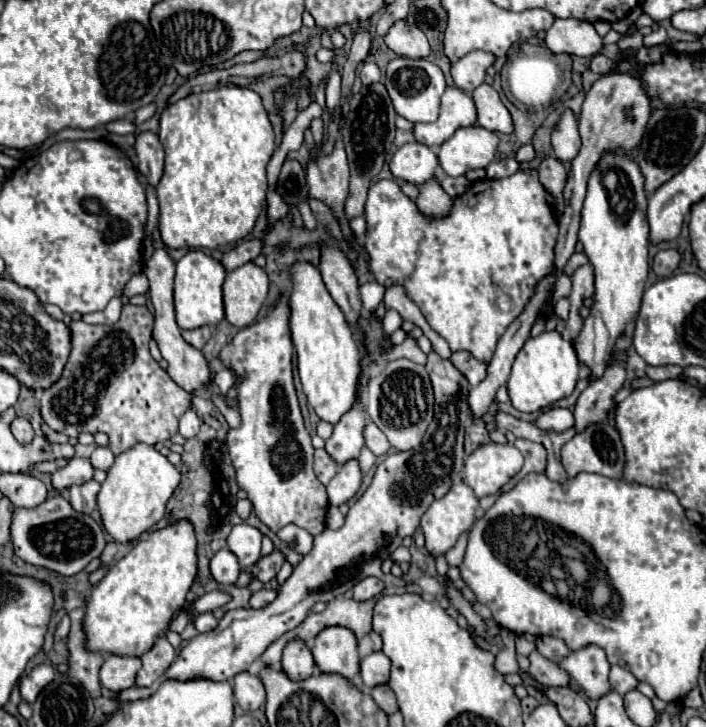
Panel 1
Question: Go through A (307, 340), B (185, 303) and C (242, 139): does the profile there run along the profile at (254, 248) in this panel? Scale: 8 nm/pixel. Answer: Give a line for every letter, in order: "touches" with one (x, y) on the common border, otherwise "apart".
A: apart
B: touches (224, 265)
C: touches (237, 242)

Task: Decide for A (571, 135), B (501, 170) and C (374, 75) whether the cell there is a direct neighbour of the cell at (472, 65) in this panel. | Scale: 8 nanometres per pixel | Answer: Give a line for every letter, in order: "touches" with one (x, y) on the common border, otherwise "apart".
A: apart
B: apart
C: apart

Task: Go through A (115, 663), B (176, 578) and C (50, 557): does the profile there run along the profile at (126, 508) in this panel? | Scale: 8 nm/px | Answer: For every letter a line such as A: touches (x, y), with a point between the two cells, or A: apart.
A: apart
B: touches (140, 537)
C: touches (103, 529)

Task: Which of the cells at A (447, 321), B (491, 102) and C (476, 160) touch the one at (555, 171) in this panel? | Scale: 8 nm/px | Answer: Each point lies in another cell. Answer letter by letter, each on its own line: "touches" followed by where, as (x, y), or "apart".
A: touches (540, 182)
B: apart
C: apart

